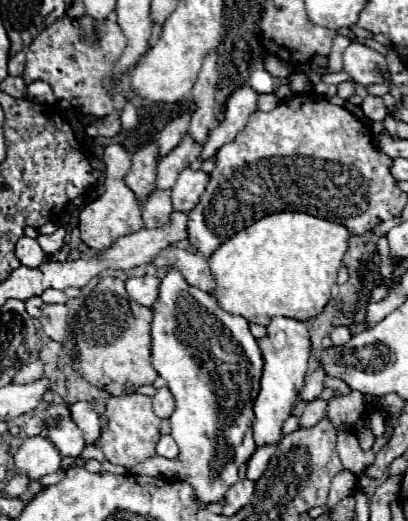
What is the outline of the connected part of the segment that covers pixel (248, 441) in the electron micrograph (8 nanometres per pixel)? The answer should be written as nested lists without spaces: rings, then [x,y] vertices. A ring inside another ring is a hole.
[[[169,269],[161,279],[159,299],[153,305],[151,337],[151,363],[167,381],[177,403],[169,421],[179,455],[175,459],[145,461],[129,471],[187,481],[201,505],[221,501],[225,491],[239,479],[239,467],[257,449],[253,441],[253,401],[257,399],[263,371],[257,339],[243,317],[219,309],[213,295],[191,287],[177,269]]]

